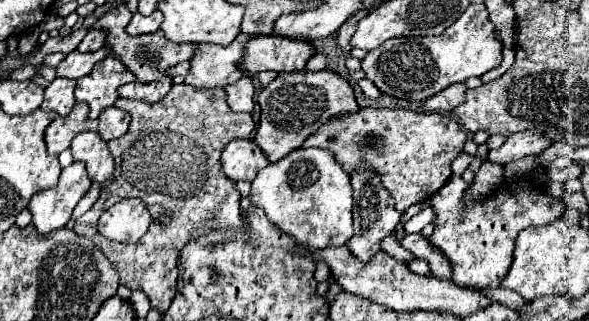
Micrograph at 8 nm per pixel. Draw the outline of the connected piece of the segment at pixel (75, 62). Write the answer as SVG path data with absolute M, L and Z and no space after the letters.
M104 46L102 50L96 50L96 52L88 52L88 54L82 54L78 50L70 52L66 56L66 60L56 68L58 76L64 76L64 78L82 78L86 74L90 74L90 70L94 68L96 62L104 60L110 56L110 50Z

